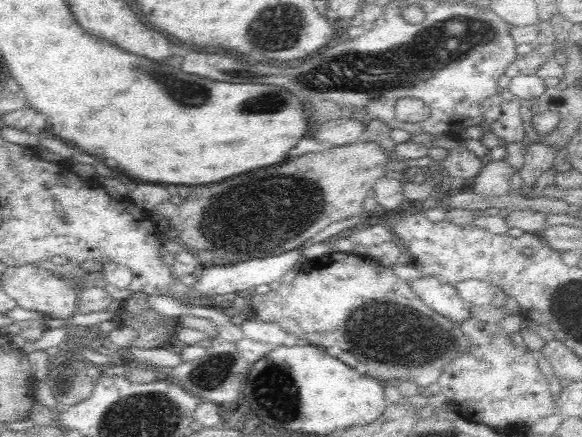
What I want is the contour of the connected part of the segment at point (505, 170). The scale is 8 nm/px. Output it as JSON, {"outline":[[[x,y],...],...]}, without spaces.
{"outline":[[[506,160],[491,161],[486,166],[482,166],[480,172],[474,177],[474,184],[470,187],[471,191],[484,197],[505,195],[512,175],[512,167]]]}

